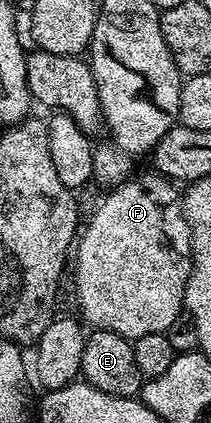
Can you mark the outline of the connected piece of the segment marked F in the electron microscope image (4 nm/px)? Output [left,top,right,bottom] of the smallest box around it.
[72,173,192,340]

